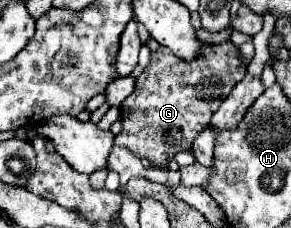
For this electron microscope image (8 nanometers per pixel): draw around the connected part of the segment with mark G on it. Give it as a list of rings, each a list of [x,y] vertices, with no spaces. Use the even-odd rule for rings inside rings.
[[[231,42],[207,46],[193,62],[181,62],[175,58],[175,54],[171,54],[171,50],[159,46],[155,52],[151,52],[149,66],[137,78],[135,92],[121,106],[123,130],[115,136],[115,144],[131,150],[137,158],[147,158],[153,166],[165,166],[175,158],[177,152],[191,150],[197,134],[211,122],[211,116],[219,110],[221,102],[229,96],[231,88],[245,76],[245,72],[247,68],[239,60],[237,46]]]

